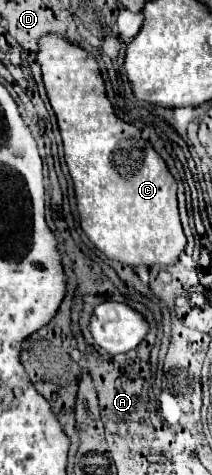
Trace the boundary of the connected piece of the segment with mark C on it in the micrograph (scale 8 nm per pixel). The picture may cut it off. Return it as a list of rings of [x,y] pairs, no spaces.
[[[48,36],[40,42],[38,62],[42,66],[42,78],[48,100],[58,118],[64,142],[64,158],[74,184],[80,226],[90,238],[90,242],[110,260],[122,262],[130,268],[134,268],[136,264],[146,264],[150,268],[154,264],[178,262],[180,254],[186,248],[187,239],[178,218],[176,180],[168,172],[164,160],[152,150],[152,144],[142,140],[140,130],[114,116],[112,104],[104,94],[104,80],[100,76],[96,60],[88,56],[82,48],[70,44],[68,40]]]

